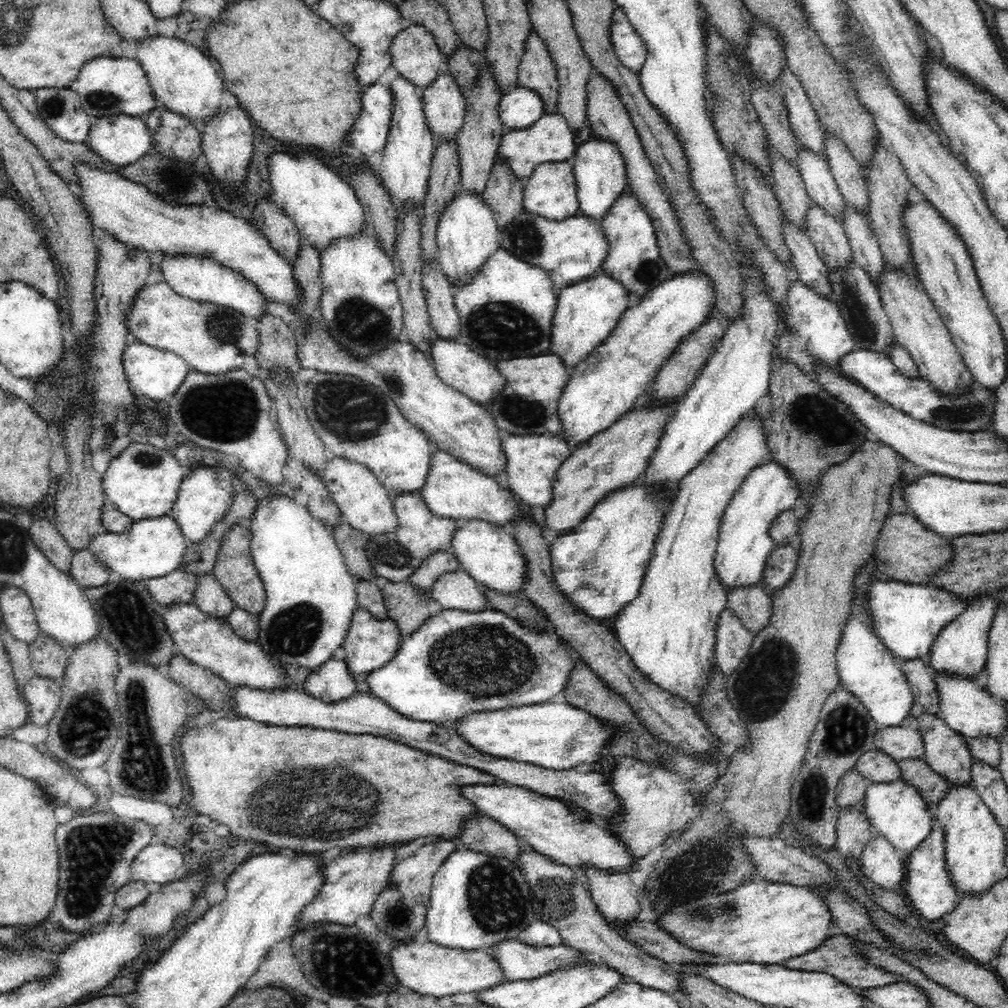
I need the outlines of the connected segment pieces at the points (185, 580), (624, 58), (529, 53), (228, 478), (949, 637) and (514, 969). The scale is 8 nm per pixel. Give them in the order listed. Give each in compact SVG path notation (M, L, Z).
M174 570L166 576L147 579L144 585L151 592L155 602L164 608L174 602L193 602L198 577L195 574Z
M617 8L613 12L610 30L619 61L632 72L639 73L646 62L648 49L622 9Z
M532 32L522 55L517 82L522 87L536 91L546 114L556 113L559 104L559 80L557 68L546 43Z
M225 463L215 465L193 464L191 473L184 477L179 486L175 503L170 512L186 544L198 545L211 532L212 526L220 518L224 518L224 514L228 512L228 506L232 506L234 480L238 476L233 470L230 472L230 468Z
M986 591L985 594L978 595L976 598L972 599L972 602L970 602L968 606L966 606L964 610L962 610L960 614L958 614L956 618L952 620L952 622L949 622L948 624L946 624L946 626L944 626L944 628L942 628L940 634L938 634L936 640L933 642L932 648L929 650L930 660L928 660L928 666L934 672L934 680L935 680L936 671L952 671L952 673L956 671L956 673L963 673L964 675L976 675L978 674L978 672L982 671L982 668L985 668L985 664L987 661L987 654L989 651L987 647L988 633L991 630L991 624L992 621L994 621L995 612L998 610L998 606L1000 606L1000 603L998 603L998 597L996 597L996 591Z
M518 938L500 939L487 950L508 981L540 978L558 965L583 959L575 948L568 945L528 946Z

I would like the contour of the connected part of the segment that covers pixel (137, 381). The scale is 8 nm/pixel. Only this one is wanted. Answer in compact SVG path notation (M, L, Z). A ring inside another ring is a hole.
M128 343L123 354L124 372L135 396L146 396L152 400L166 400L176 394L176 388L185 380L190 368L186 361L174 352L158 350L143 343Z

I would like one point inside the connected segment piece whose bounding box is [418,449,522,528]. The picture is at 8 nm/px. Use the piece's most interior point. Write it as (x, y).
(453, 489)

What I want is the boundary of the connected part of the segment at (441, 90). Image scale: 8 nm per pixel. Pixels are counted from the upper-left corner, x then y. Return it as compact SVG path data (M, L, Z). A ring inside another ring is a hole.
M443 68L437 78L432 81L432 84L425 87L422 99L424 114L427 117L427 125L430 126L436 140L441 137L458 140L458 134L464 124L467 101L464 90L460 87L456 76L452 76L450 72Z

